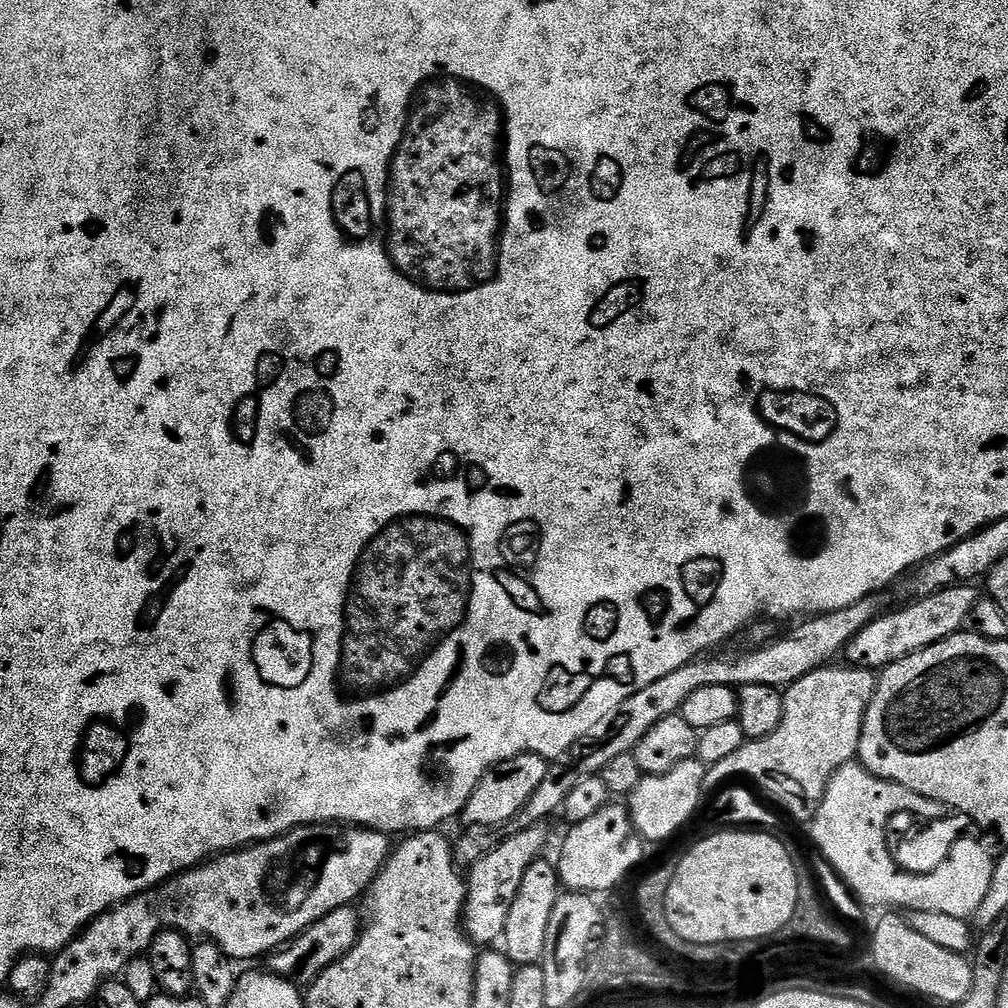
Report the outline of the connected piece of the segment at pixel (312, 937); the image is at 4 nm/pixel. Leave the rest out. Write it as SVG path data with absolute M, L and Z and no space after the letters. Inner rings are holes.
M349 906L338 910L330 910L330 914L318 918L318 922L314 922L302 934L298 934L294 939L289 940L287 944L277 948L275 952L267 957L267 971L274 976L282 976L284 979L293 982L301 982L300 980L311 982L317 976L321 976L331 964L341 960L356 945L356 938L360 934L362 920L357 909L356 912L354 909L355 907Z

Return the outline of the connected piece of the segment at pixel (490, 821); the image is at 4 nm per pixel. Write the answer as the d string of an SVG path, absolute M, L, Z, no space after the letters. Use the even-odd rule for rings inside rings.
M518 754L506 762L498 762L492 768L482 774L478 786L474 786L474 794L466 802L462 813L463 823L469 828L482 826L493 830L503 829L511 823L513 817L528 805L533 792L542 786L542 782L547 778L550 771L549 761L538 754Z

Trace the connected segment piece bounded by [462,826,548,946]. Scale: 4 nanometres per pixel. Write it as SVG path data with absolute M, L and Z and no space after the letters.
M533 826L521 832L512 832L508 837L501 839L494 850L490 850L477 864L471 865L466 876L466 895L464 897L464 915L462 917L462 927L468 933L468 939L477 946L492 946L501 939L506 926L506 918L510 914L510 906L518 894L518 886L522 882L522 874L530 867L533 861L541 859L544 843L548 836L543 832L543 827Z

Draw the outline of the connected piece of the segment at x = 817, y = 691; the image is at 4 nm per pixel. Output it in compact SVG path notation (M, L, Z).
M836 666L819 668L788 685L778 730L766 738L748 740L724 761L711 765L704 779L705 793L711 794L731 776L745 776L769 792L794 819L812 821L832 775L857 759L864 715L878 679L875 671L866 668L832 667Z

